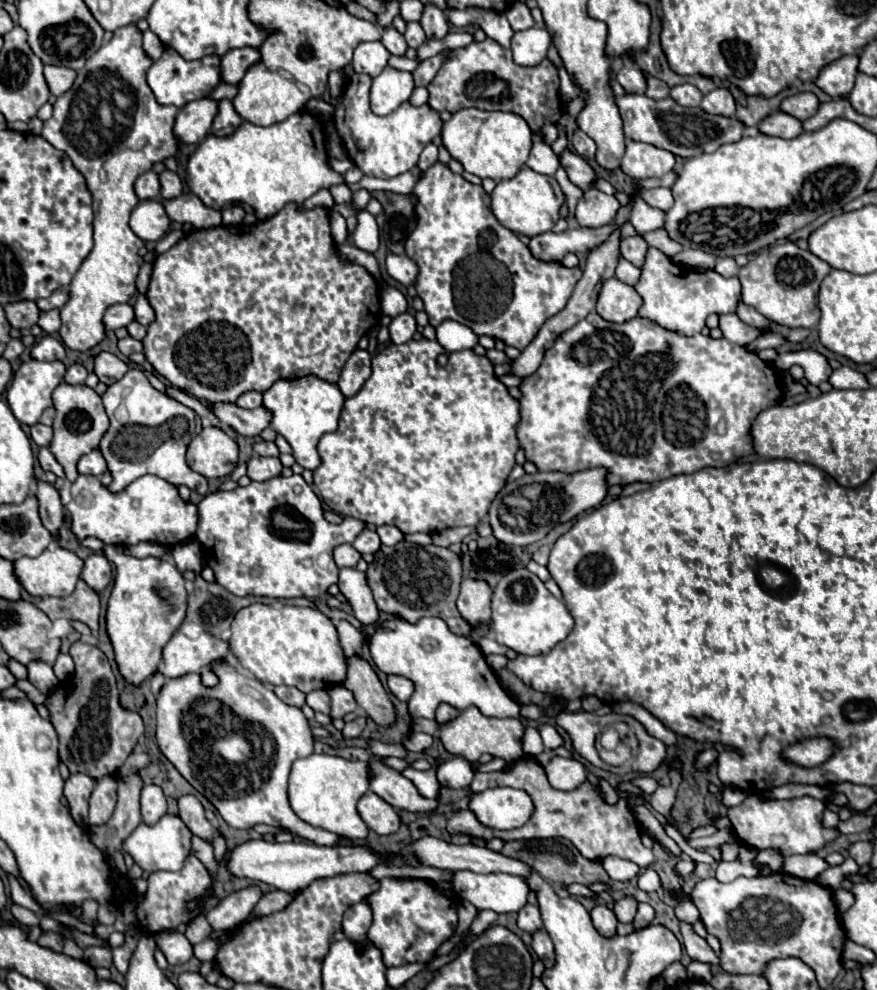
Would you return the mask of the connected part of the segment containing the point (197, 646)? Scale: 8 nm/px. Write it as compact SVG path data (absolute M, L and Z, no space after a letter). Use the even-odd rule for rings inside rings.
M176 632L162 650L162 674L168 678L178 678L190 672L198 672L206 686L214 686L218 678L210 672L210 662L226 658L228 644L202 632L198 638L188 638Z

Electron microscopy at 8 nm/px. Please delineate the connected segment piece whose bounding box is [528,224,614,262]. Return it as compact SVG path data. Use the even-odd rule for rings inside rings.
M610 224L600 228L568 228L566 232L544 232L530 238L530 252L544 262L562 262L568 252L590 252L602 244L614 228Z

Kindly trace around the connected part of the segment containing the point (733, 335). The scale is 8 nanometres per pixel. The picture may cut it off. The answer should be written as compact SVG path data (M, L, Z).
M736 314L720 316L720 330L728 342L740 344L740 346L750 344L752 340L756 340L760 336L760 330L744 324Z

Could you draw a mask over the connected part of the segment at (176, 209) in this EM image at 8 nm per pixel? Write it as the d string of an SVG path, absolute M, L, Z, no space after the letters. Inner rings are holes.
M186 192L178 198L164 200L158 198L160 204L164 204L164 210L168 212L168 218L180 224L190 224L194 228L214 228L222 224L220 212L206 208L194 194Z

